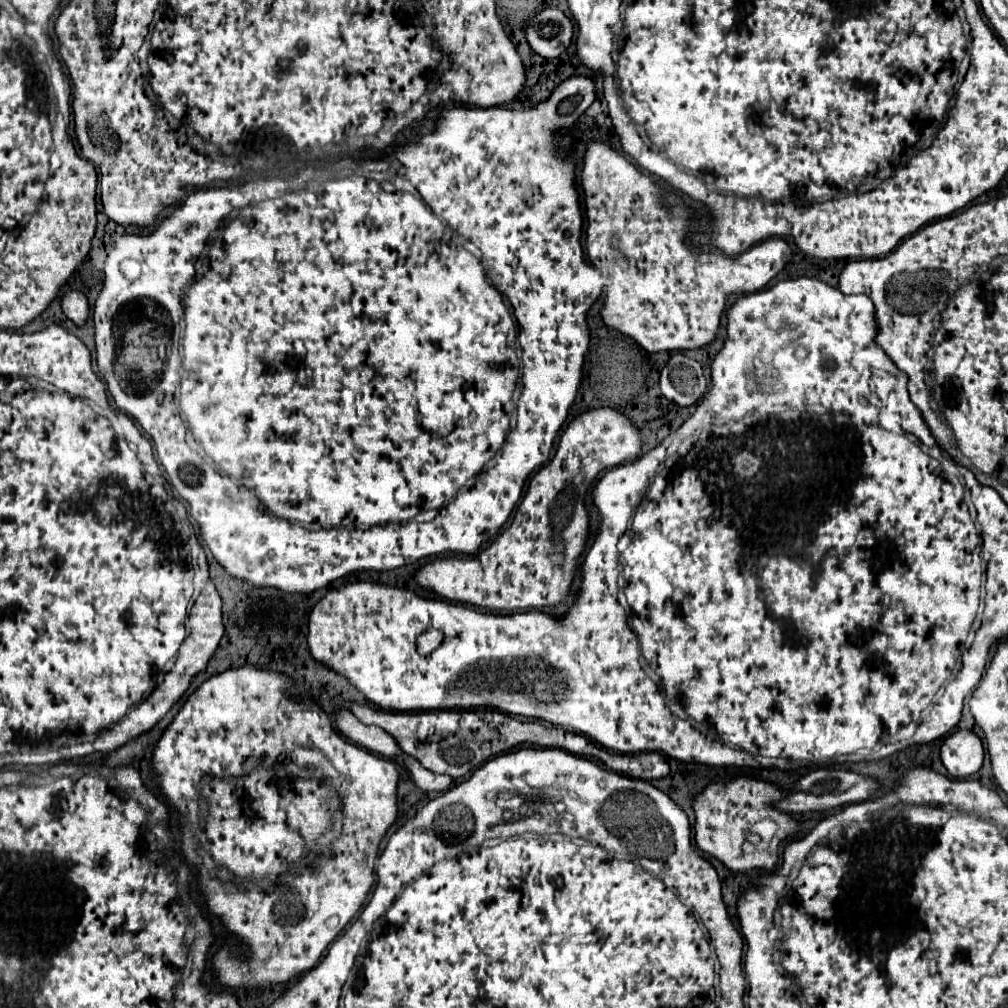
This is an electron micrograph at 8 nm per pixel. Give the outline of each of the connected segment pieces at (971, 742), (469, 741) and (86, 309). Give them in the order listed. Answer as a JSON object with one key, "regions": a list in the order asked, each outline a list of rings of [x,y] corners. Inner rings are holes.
{"regions":[[[[958,730],[948,736],[940,748],[942,764],[954,778],[968,778],[982,768],[984,746],[970,730]]],[[[350,704],[350,710],[364,724],[374,724],[386,730],[388,734],[392,734],[398,740],[400,748],[406,750],[410,756],[418,758],[424,768],[438,774],[450,774],[454,780],[468,776],[468,772],[480,768],[488,758],[508,752],[520,744],[562,748],[578,756],[598,758],[608,768],[638,780],[658,780],[670,772],[666,758],[656,752],[640,752],[640,754],[612,752],[608,748],[590,742],[590,738],[582,734],[572,734],[570,730],[556,728],[556,726],[544,726],[540,720],[520,722],[514,716],[496,710],[434,710],[434,712],[402,714],[402,712],[378,712],[370,706],[360,706],[360,704]]],[[[66,292],[62,296],[62,310],[64,314],[78,326],[82,326],[86,320],[88,320],[88,314],[90,314],[90,306],[88,306],[88,300],[82,292]]]]}

